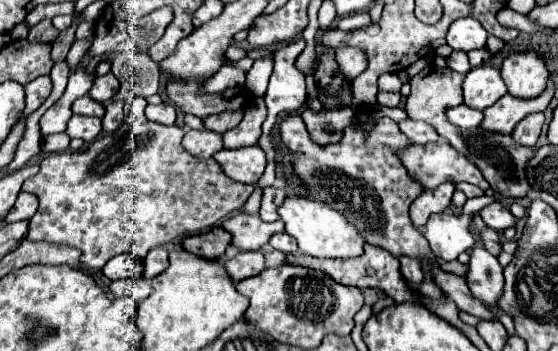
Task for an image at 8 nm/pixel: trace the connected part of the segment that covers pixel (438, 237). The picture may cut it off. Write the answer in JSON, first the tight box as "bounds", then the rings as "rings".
{"bounds":[425,195,497,262],"rings":[[[483,195],[468,199],[463,206],[461,216],[453,214],[433,214],[425,224],[425,238],[433,250],[433,254],[445,262],[457,260],[461,252],[473,248],[473,234],[471,234],[471,214],[497,201],[494,196]]]}

